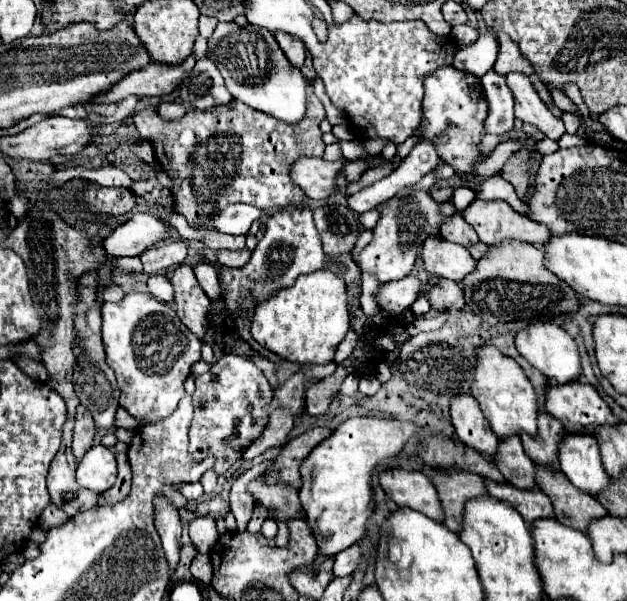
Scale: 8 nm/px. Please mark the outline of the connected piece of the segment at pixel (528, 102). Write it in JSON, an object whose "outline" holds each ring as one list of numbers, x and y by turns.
{"outline":[[510,71,506,75,506,83,514,95,514,111,520,121,528,121,536,125,546,137,560,139,564,135,562,119,554,117,544,101,538,97,532,81,528,75,520,71]]}

